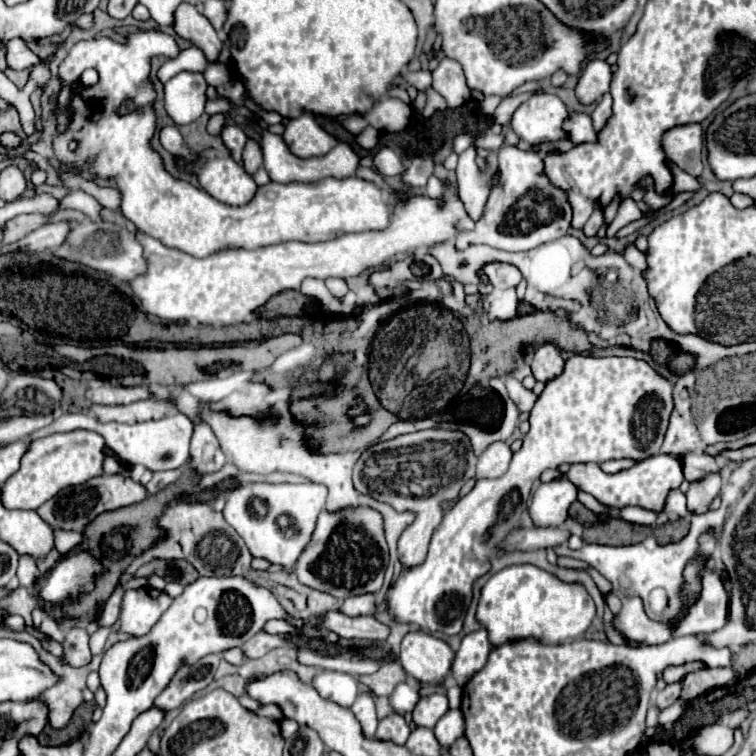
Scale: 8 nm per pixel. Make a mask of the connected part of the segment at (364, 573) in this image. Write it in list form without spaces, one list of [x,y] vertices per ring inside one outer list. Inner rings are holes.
[[[346,508],[346,512],[322,512],[316,522],[312,540],[296,560],[298,580],[314,590],[336,598],[376,594],[382,588],[388,566],[388,546],[382,530],[382,516],[372,508]]]

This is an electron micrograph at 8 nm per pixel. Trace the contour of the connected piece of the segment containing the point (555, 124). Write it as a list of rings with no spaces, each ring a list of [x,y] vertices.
[[[546,92],[530,96],[512,116],[512,130],[518,138],[538,144],[538,142],[556,142],[570,140],[562,124],[570,116],[566,104]]]

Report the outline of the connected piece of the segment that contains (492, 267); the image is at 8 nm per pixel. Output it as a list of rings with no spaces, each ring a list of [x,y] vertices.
[[[488,264],[484,274],[494,284],[494,288],[516,288],[522,280],[522,274],[512,264]]]

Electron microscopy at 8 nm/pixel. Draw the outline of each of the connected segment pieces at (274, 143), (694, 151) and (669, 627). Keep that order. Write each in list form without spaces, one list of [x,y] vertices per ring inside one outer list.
[[[270,130],[260,132],[260,144],[264,150],[264,168],[274,182],[318,182],[318,180],[328,178],[328,176],[348,178],[348,176],[354,176],[354,170],[358,168],[358,156],[354,154],[354,150],[348,144],[342,144],[342,142],[336,148],[332,148],[326,156],[308,158],[308,160],[294,156],[288,150],[284,138],[278,134],[272,134]]]
[[[682,124],[666,130],[662,134],[662,148],[666,158],[674,160],[690,176],[700,176],[702,172],[702,146],[704,130],[700,124]]]
[[[620,596],[622,608],[614,614],[612,626],[616,632],[628,640],[636,640],[640,644],[664,644],[672,638],[678,618],[670,620],[668,624],[650,620],[644,612],[644,604],[638,596]]]

